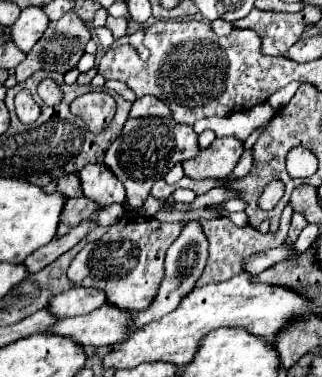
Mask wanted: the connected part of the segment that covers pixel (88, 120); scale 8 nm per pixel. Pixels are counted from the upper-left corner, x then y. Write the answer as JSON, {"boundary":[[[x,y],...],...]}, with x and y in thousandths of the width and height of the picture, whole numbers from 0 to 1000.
{"boundary":[[[267,247],[255,257],[236,257],[224,273],[217,273],[217,294],[224,305],[261,316],[261,326],[273,332],[273,342],[304,358],[311,347],[323,347],[354,300],[360,300],[360,273],[354,273],[354,257],[342,247]]]}

